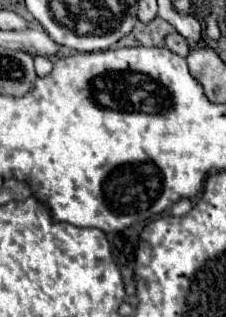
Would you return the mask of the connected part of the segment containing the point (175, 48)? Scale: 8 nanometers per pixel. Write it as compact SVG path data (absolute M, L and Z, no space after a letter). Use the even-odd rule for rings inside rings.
M173 33L173 35L167 35L165 37L165 47L167 49L171 49L173 53L177 53L177 55L181 55L181 57L187 57L189 55L189 41L183 37L183 35L179 35L179 33Z

